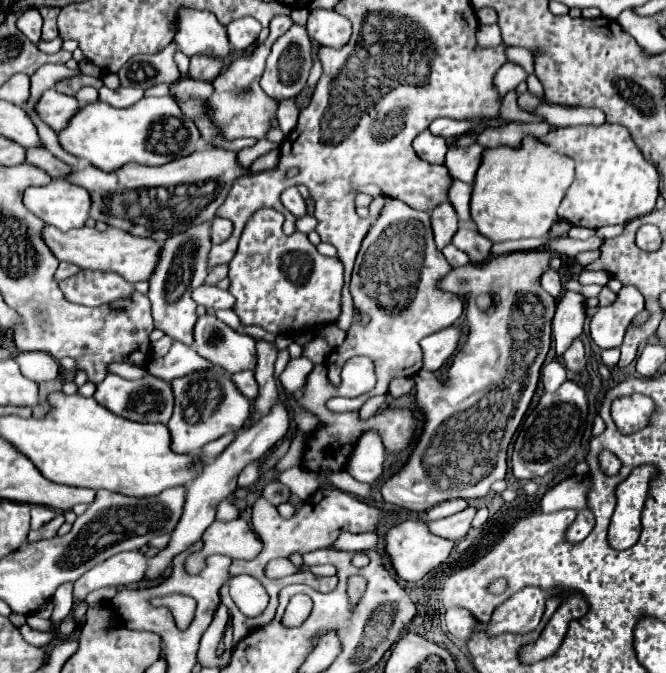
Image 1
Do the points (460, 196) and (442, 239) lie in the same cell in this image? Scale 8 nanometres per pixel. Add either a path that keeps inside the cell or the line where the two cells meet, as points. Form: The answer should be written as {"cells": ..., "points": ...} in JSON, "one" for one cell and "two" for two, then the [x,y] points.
{"cells":"two","points":[[447,199],[448,202],[450,202],[450,204],[452,204],[452,206],[454,207],[454,210],[456,210],[460,225]]}

